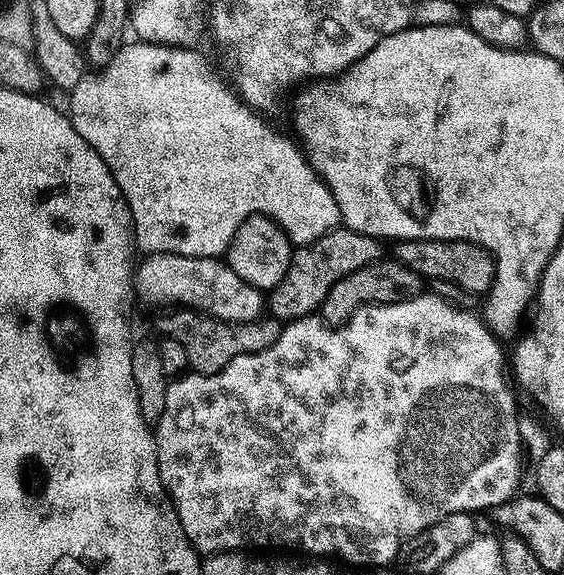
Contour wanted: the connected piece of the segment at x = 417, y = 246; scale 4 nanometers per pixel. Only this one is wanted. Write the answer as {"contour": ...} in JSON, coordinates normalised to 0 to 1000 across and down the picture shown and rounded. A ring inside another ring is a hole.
{"contour":[[[715,414],[697,423],[697,447],[750,487],[793,490],[826,511],[855,511],[878,496],[879,457],[856,431],[823,417],[759,417],[757,414]]]}

